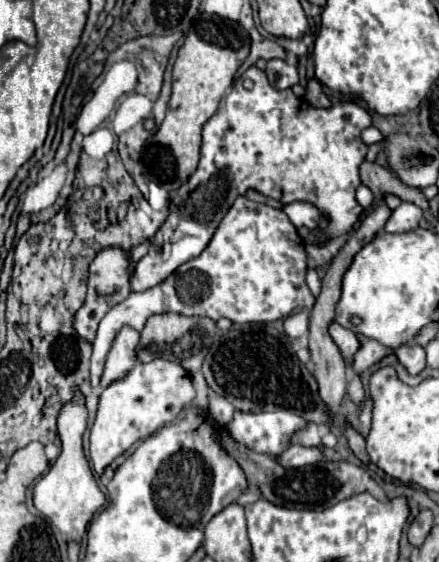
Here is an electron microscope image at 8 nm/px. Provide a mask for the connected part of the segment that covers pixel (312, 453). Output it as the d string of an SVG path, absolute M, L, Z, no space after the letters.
M292 444L282 456L276 458L282 466L286 468L302 468L302 466L308 466L308 464L316 464L320 460L324 460L324 452L322 448L318 446L312 446L312 448L306 448L306 446L296 446Z

